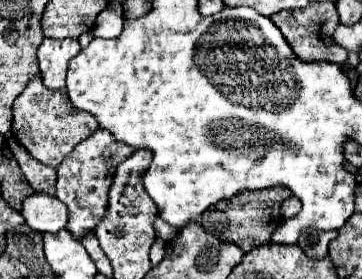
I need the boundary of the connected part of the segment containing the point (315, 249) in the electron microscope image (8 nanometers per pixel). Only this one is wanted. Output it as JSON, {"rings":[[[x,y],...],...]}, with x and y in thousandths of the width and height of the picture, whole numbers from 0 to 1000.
{"rings":[[[851,814],[829,835],[823,849],[823,878],[829,892],[840,892],[840,907],[851,921],[895,921],[895,907],[906,914],[906,871],[934,842],[928,821],[917,828],[884,828],[867,814]]]}

